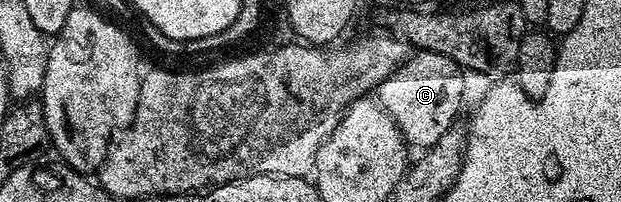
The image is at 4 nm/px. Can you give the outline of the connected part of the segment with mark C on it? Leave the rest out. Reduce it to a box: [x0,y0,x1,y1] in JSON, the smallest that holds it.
[376,50,466,148]

